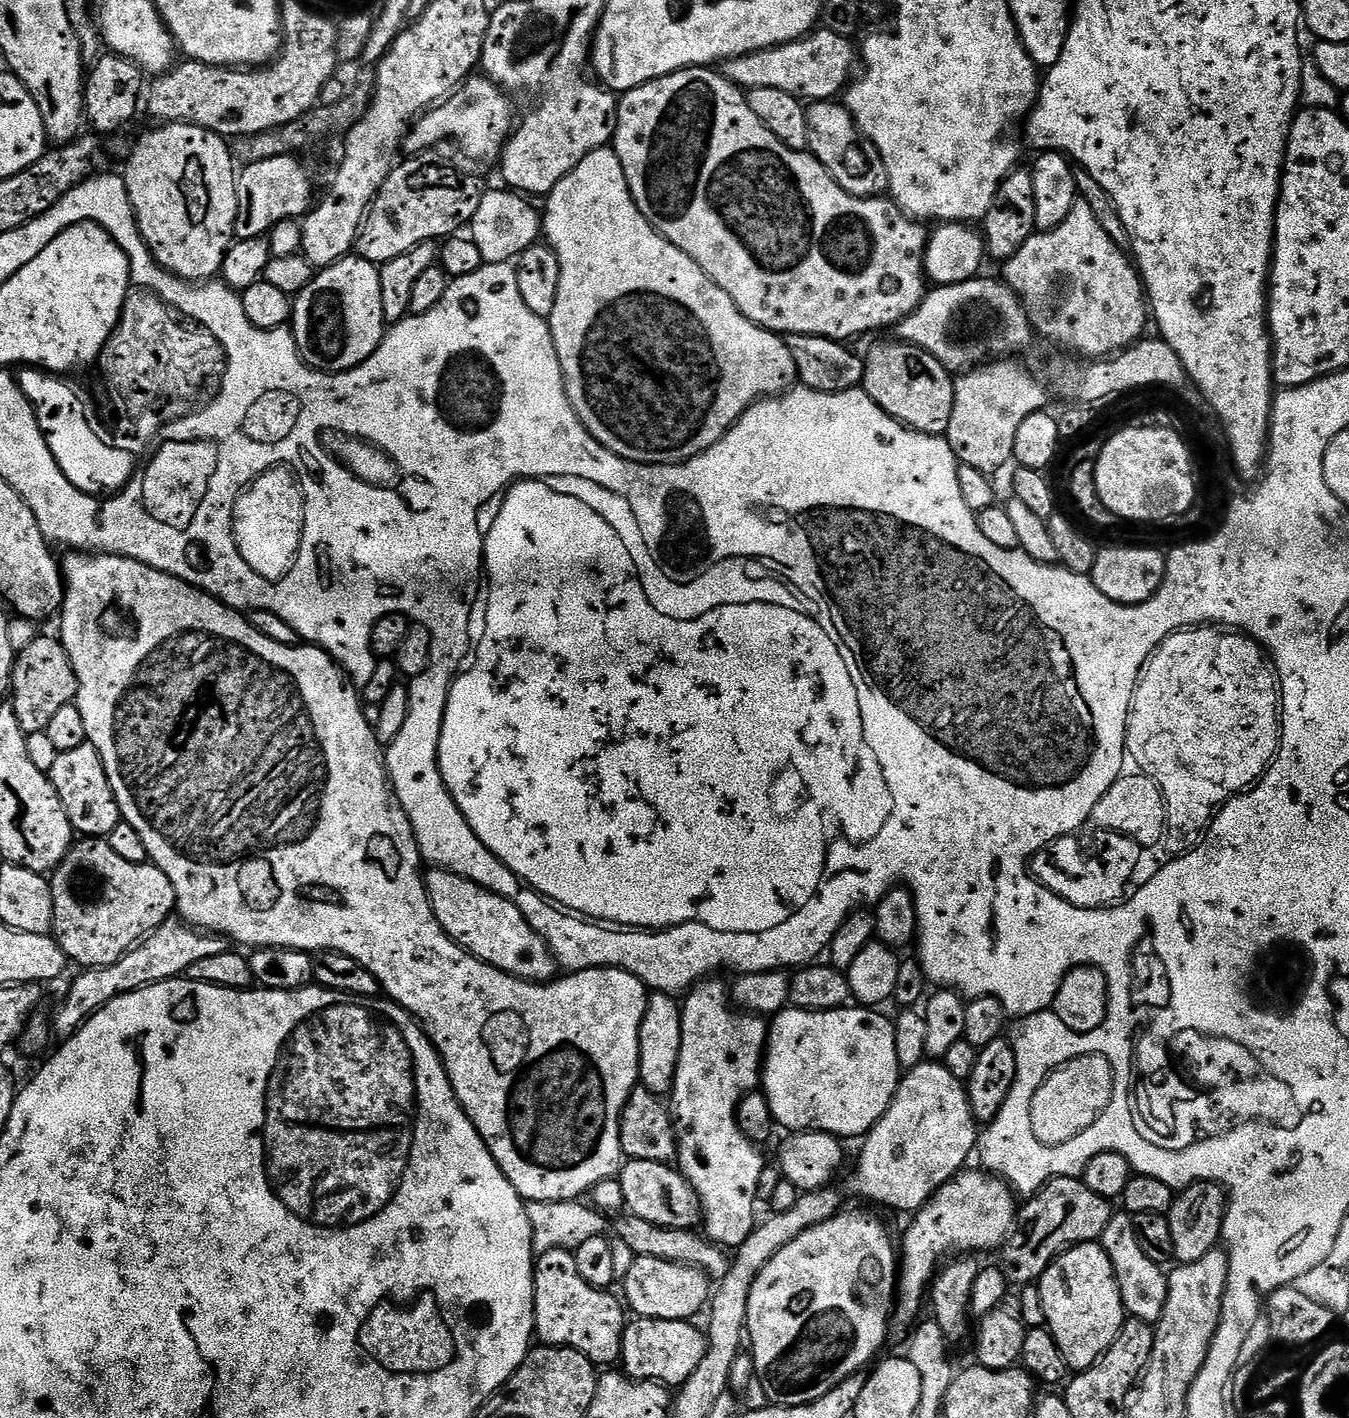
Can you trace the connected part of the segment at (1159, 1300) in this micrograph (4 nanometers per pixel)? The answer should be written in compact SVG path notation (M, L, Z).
M1123 1210L1113 1214L1110 1222L1106 1222L1106 1230L1102 1230L1098 1243L1106 1250L1110 1266L1114 1266L1114 1278L1122 1294L1125 1313L1133 1320L1155 1325L1162 1318L1162 1310L1166 1310L1168 1272L1161 1265L1150 1262L1150 1258L1146 1258L1146 1253L1140 1249L1132 1217Z

